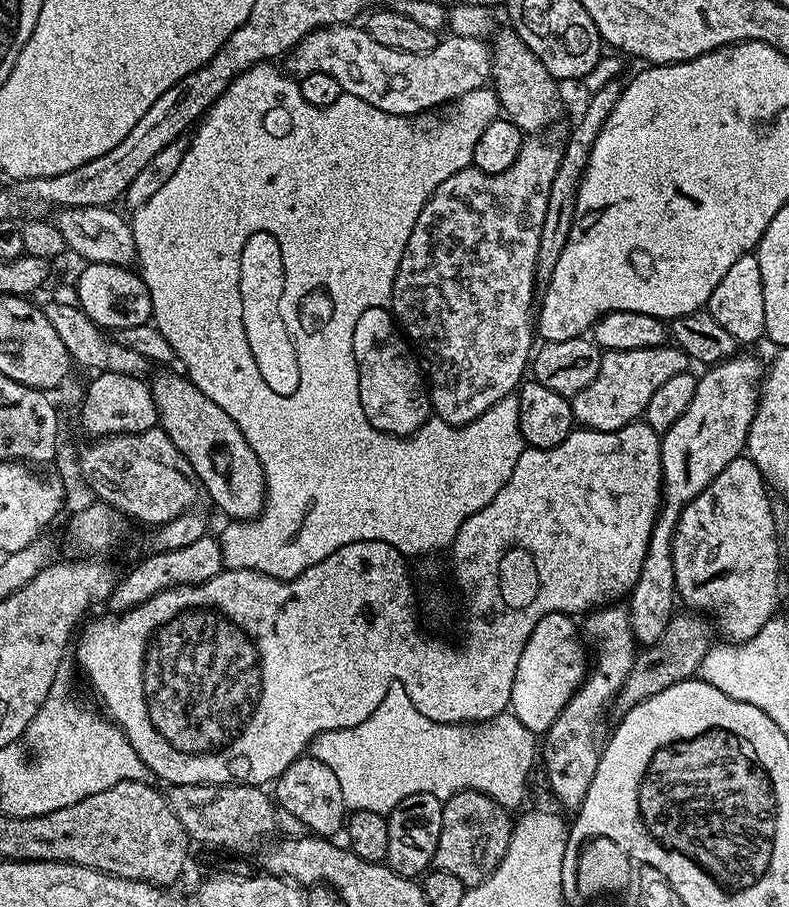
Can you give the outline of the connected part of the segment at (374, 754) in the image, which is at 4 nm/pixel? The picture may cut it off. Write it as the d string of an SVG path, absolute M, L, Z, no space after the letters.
M393 682L386 690L386 698L378 702L378 710L374 710L366 722L315 736L310 745L310 755L322 762L322 766L330 766L342 789L345 809L352 812L374 810L387 814L402 802L402 798L410 798L410 794L434 794L439 800L446 801L454 794L466 791L481 792L503 808L515 810L528 792L528 775L538 764L538 736L526 730L526 726L522 726L522 722L518 722L518 718L508 710L475 726L434 722L418 714L403 684Z

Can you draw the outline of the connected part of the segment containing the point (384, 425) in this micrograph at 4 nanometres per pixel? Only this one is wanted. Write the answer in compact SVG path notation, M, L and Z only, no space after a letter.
M388 308L366 310L354 326L356 369L360 405L370 422L379 432L407 438L430 419L430 401L426 376L417 353L402 335Z

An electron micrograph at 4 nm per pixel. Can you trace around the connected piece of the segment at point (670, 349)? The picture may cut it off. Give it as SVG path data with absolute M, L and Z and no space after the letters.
M675 346L643 348L642 350L605 351L600 357L598 372L590 386L571 397L572 419L581 429L594 432L613 432L639 421L654 390L674 374L689 371L688 355Z

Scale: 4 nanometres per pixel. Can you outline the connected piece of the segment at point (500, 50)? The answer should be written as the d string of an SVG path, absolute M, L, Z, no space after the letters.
M511 26L497 31L491 37L492 49L492 74L491 83L496 90L496 96L500 100L503 115L512 123L519 126L521 133L536 134L539 128L548 128L560 116L560 92L558 81L538 62L538 54L518 38L518 34Z

